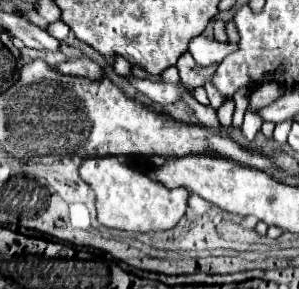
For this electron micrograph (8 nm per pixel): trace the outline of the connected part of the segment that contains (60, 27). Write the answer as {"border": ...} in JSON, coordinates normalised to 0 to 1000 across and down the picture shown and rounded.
{"border":[[[187,69],[187,76],[174,76],[174,83],[161,83],[154,90],[154,104],[161,104],[161,118],[167,125],[181,125],[187,138],[214,138],[221,125],[227,125],[227,111],[234,111],[234,97],[221,97],[221,83],[214,76],[201,76],[201,69]]]}

